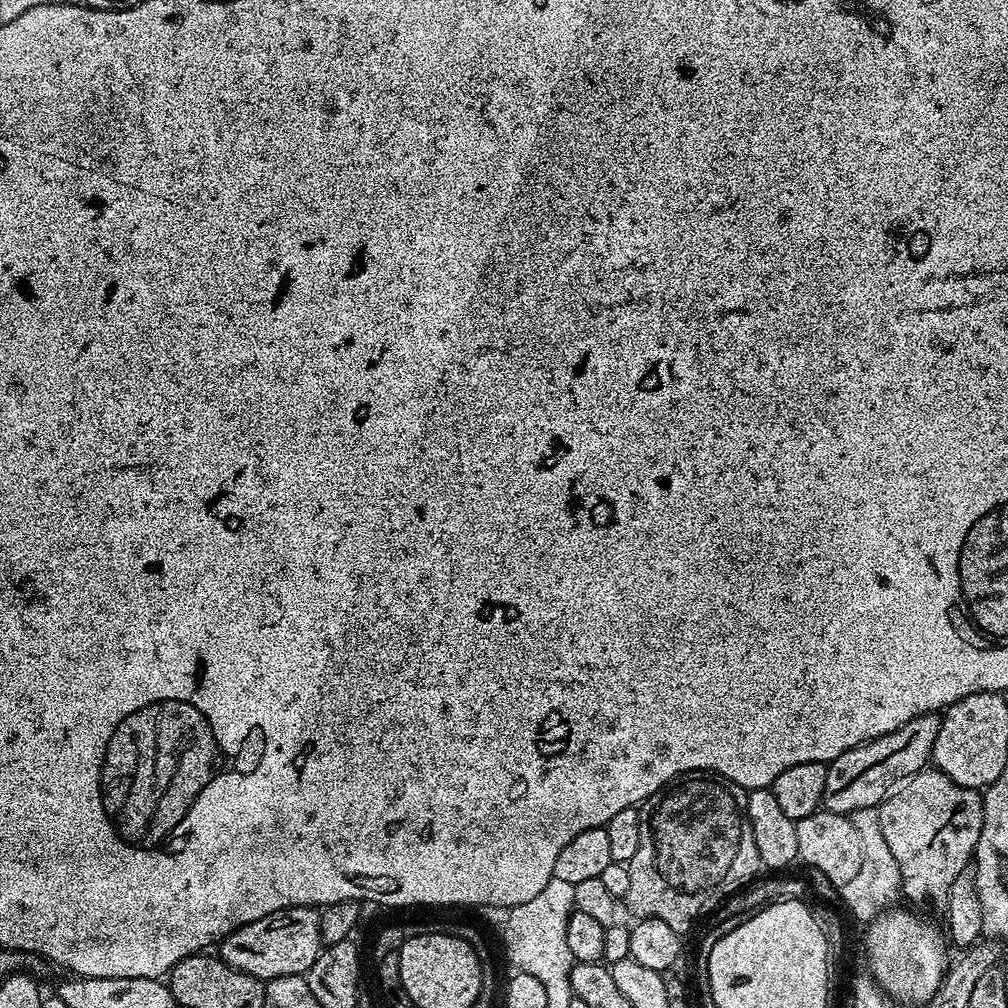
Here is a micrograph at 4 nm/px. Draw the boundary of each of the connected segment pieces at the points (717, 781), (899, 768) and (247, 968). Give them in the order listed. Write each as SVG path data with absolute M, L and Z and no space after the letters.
M689 772L676 777L671 784L644 801L640 808L640 825L642 838L638 838L638 848L658 848L660 868L672 884L686 888L686 906L694 910L654 913L654 918L666 922L666 926L675 932L687 934L692 924L704 918L707 912L715 913L729 897L747 889L753 883L751 880L762 872L758 846L754 846L754 830L748 817L748 792L717 772Z
M927 712L898 726L898 730L890 734L882 734L834 758L828 764L823 811L846 816L854 810L879 808L884 799L892 795L897 785L911 778L914 773L923 772L929 767L939 725L940 716Z
M306 906L283 908L274 914L266 914L266 918L258 918L234 929L218 944L222 962L265 982L279 976L304 976L308 968L314 966L321 951L320 912L315 907Z

